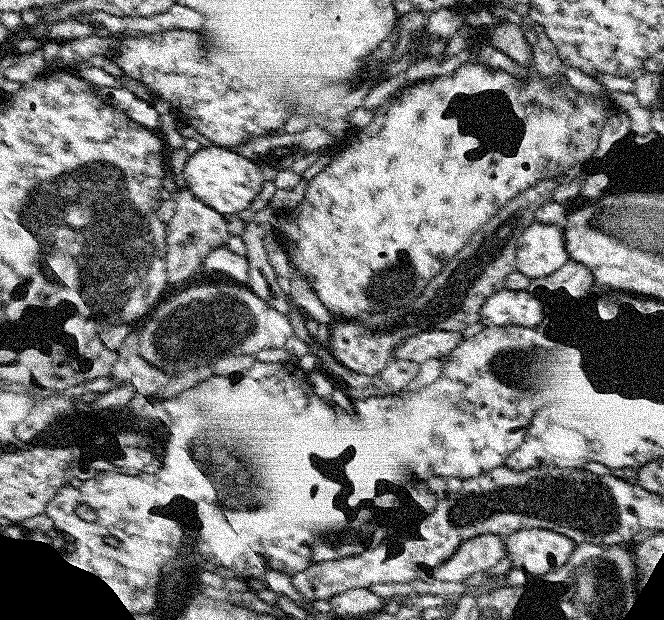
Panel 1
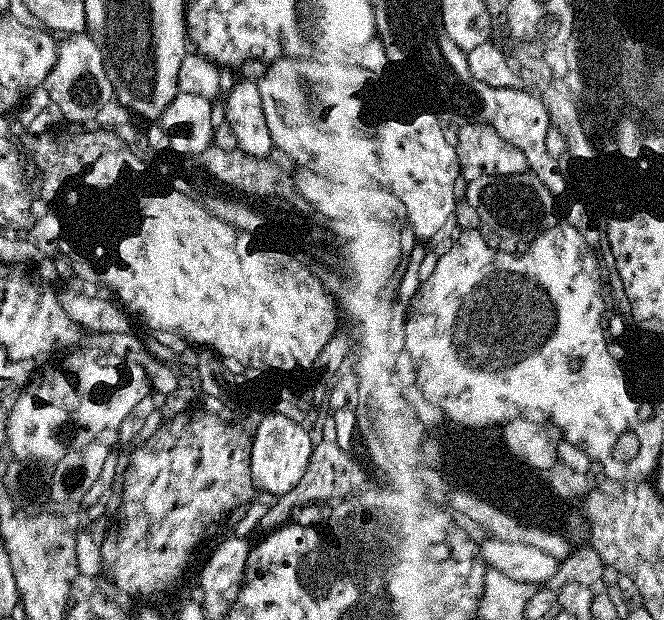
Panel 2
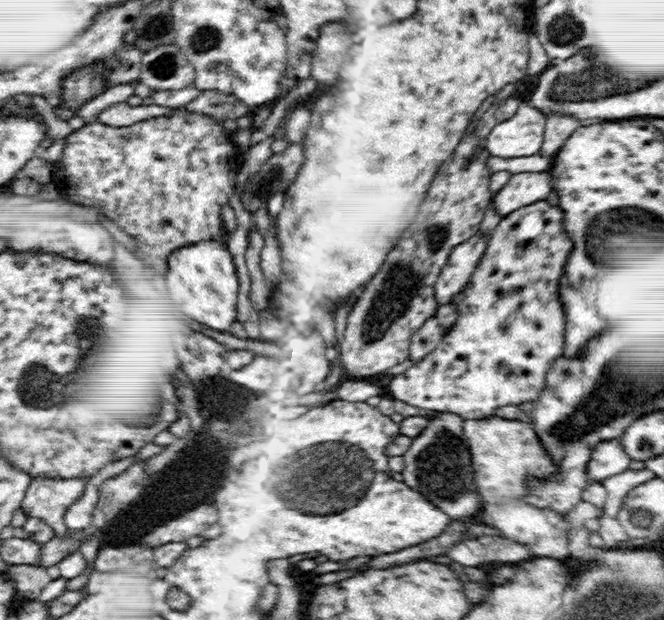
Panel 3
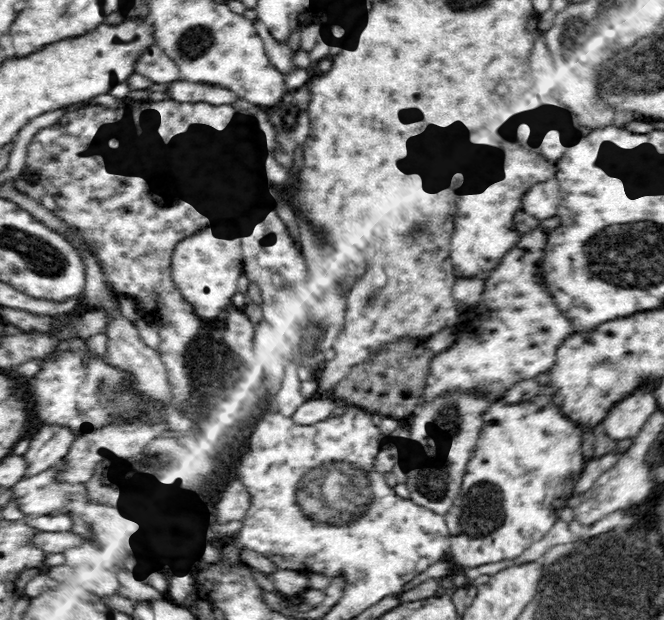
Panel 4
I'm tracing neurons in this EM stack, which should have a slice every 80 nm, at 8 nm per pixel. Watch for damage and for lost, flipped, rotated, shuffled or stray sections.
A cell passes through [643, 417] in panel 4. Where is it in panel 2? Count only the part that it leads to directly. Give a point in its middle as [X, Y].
[485, 60]

